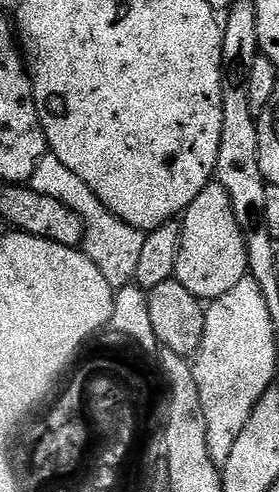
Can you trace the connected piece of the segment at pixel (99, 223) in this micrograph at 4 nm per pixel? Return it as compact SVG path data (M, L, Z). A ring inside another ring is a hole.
M51 151L45 153L38 167L34 167L30 188L42 195L50 195L50 199L58 199L58 203L66 203L66 207L74 211L84 231L82 252L90 259L90 263L94 263L94 267L98 267L98 271L102 271L112 290L133 284L138 271L138 258L142 256L145 230L130 227L130 223L113 215L102 199L98 199L98 195L94 195L94 191L90 191L90 187L82 183L82 179L78 179L78 175L74 175L74 171L70 171L70 167L66 167L66 163L62 163L62 159L58 159Z

